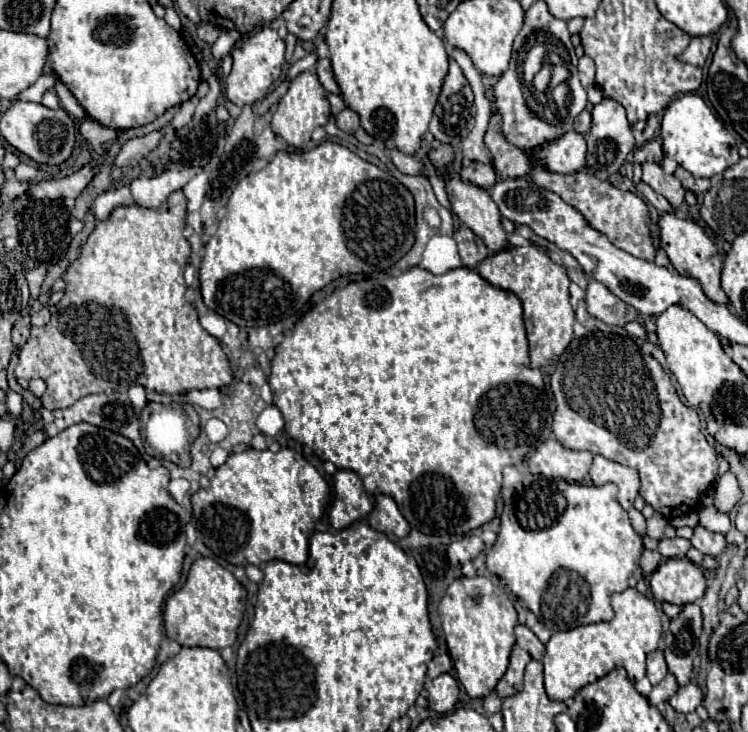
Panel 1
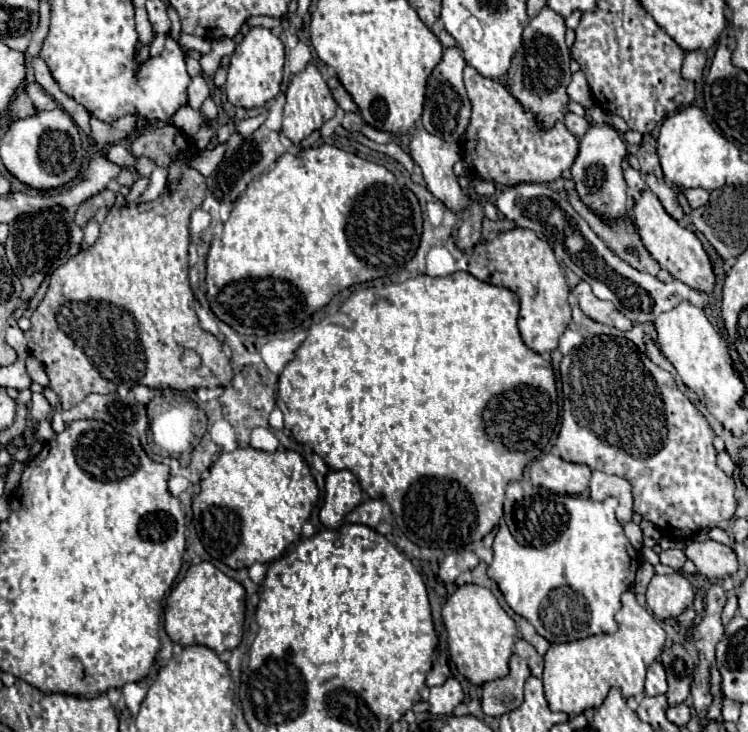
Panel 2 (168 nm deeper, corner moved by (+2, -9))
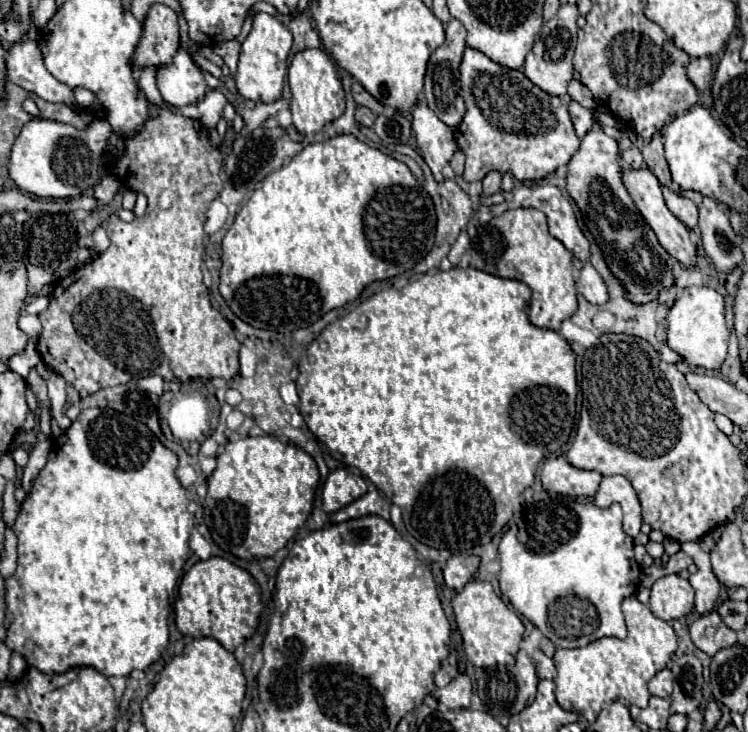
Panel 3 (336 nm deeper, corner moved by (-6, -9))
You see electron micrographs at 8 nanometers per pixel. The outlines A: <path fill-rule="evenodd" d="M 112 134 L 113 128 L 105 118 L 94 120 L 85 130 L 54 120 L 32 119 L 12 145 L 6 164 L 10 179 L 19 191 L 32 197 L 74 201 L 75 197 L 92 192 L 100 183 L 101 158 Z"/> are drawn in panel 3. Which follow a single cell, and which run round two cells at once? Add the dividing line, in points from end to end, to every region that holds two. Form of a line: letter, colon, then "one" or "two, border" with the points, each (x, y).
A: one

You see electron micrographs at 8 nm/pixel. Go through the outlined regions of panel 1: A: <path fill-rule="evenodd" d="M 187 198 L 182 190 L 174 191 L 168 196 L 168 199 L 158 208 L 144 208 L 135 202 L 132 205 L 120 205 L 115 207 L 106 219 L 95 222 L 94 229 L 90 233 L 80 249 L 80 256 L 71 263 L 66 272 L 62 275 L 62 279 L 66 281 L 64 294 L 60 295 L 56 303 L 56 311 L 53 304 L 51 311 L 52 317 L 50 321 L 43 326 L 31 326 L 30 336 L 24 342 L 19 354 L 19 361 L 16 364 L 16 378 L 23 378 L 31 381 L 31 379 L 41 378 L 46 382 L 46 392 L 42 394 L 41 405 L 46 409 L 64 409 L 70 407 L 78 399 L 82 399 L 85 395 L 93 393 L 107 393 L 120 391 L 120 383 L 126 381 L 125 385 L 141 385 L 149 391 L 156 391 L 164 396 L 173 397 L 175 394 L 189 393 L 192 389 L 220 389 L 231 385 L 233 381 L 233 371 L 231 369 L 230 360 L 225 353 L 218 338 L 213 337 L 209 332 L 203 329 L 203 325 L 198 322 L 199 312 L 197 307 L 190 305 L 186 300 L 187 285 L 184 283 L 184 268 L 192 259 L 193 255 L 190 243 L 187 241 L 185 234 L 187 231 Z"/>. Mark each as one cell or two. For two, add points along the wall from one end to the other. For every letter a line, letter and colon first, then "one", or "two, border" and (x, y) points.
A: one

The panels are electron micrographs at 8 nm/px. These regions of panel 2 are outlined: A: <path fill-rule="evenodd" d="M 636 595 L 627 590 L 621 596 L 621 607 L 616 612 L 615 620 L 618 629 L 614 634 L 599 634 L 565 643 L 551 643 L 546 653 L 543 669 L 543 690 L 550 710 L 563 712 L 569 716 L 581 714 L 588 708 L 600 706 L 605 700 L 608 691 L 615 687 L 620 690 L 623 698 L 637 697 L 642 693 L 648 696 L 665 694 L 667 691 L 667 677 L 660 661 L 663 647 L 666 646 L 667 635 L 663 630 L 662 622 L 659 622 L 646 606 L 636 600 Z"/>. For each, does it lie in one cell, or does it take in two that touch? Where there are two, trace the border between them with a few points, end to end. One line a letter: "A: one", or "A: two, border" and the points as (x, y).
A: two, border (659, 659), (657, 658), (646, 669), (644, 676), (645, 692)

